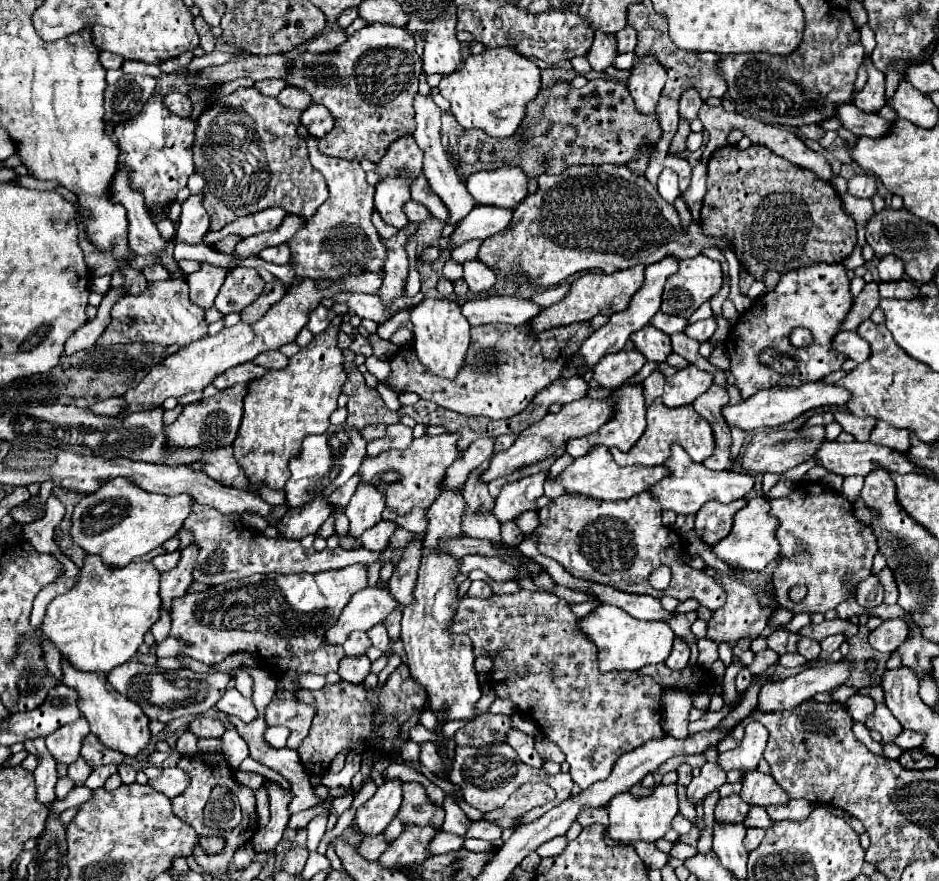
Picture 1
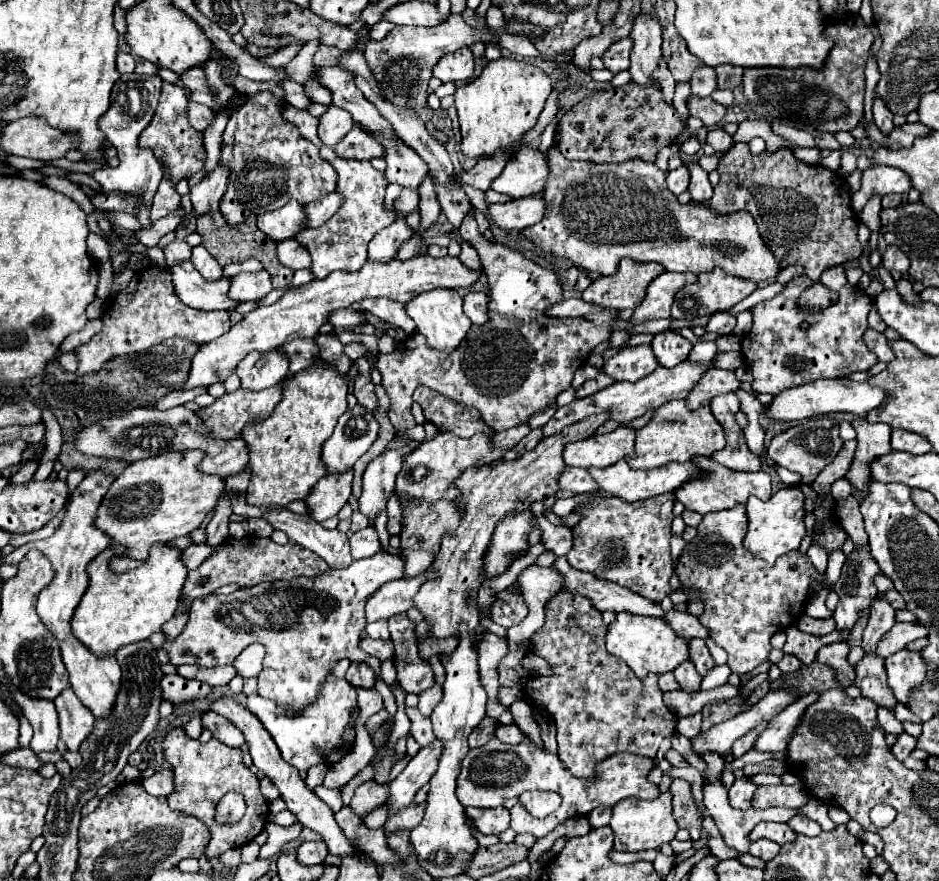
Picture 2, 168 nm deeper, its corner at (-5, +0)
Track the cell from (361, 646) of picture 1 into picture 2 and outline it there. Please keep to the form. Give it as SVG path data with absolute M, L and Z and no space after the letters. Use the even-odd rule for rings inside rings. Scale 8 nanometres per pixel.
M365 637L361 641L361 649L367 651L369 655L377 657L379 661L387 661L387 659L393 659L395 655L395 647L393 647L393 641L383 641L383 639L371 639L371 637Z

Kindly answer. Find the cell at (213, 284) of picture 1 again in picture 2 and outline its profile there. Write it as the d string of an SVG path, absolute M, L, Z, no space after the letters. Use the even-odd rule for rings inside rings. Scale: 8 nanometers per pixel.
M197 245L193 247L193 253L191 253L191 259L193 267L207 279L215 279L215 277L221 277L223 275L223 269L221 265L207 253L207 249L203 245Z

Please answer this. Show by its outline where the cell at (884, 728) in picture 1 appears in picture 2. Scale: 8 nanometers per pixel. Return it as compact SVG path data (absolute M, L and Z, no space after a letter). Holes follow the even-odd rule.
M903 733L903 735L897 735L897 743L891 747L891 753L899 761L905 761L915 747L917 747L917 739L911 737L911 735L907 735L907 733Z

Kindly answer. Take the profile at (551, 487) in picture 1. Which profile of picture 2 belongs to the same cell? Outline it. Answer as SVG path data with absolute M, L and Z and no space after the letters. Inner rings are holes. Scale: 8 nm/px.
M567 467L563 477L559 477L561 489L571 489L573 493L593 493L599 491L599 485L589 475L587 469L571 469Z

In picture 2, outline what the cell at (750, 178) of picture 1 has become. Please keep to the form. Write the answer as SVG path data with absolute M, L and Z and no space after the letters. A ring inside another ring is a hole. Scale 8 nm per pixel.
M745 143L733 145L723 157L717 167L721 173L719 185L715 187L715 193L709 201L709 205L717 213L735 213L739 209L745 209L753 215L755 223L759 225L761 237L765 243L773 249L775 257L779 257L781 265L793 265L801 263L805 267L805 275L811 277L813 281L819 281L821 273L829 267L843 265L845 261L859 259L863 253L863 247L857 239L857 217L851 209L851 193L847 187L847 181L837 175L835 171L829 171L821 165L807 165L791 151L777 151L773 155L761 153L761 155L751 155L749 147Z

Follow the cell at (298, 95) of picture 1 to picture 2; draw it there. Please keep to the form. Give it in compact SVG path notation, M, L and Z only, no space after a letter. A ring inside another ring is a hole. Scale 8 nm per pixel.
M309 79L305 89L307 89L307 97L311 97L315 103L323 103L323 105L331 103L331 91L317 79Z

